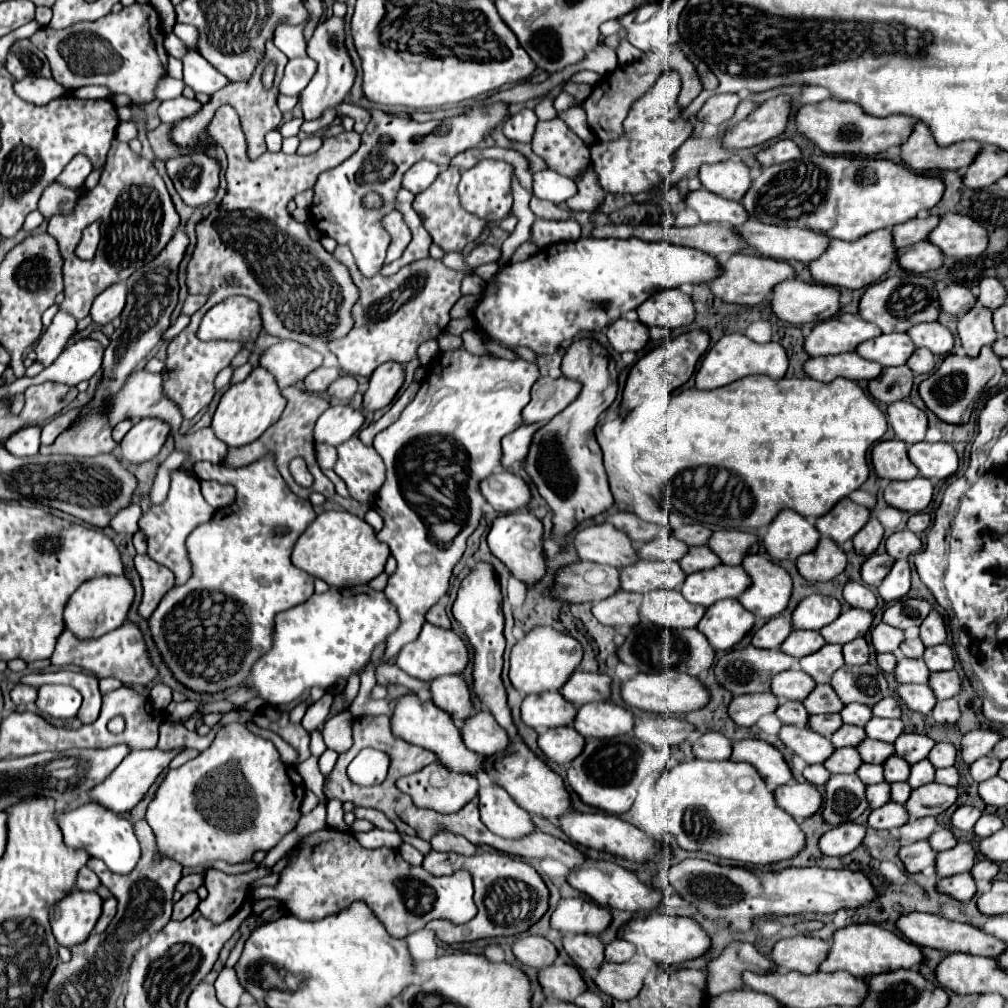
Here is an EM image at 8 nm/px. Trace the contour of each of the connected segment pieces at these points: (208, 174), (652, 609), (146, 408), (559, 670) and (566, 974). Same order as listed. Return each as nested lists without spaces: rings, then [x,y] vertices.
[[[191,152],[169,158],[165,162],[167,174],[175,184],[175,190],[189,206],[209,204],[219,188],[219,160],[205,152]]]
[[[653,590],[641,604],[641,616],[667,628],[695,628],[703,614],[703,606],[689,604],[677,590]]]
[[[143,370],[133,372],[125,380],[125,386],[117,394],[113,394],[113,398],[109,398],[109,402],[105,402],[109,424],[115,426],[115,424],[119,424],[121,420],[127,420],[127,418],[129,420],[133,420],[133,418],[141,420],[141,418],[147,418],[147,416],[155,416],[155,418],[161,418],[161,420],[169,422],[173,426],[173,434],[177,434],[179,424],[181,424],[183,418],[181,418],[179,408],[169,398],[165,398],[165,394],[161,390],[161,382],[163,382],[161,374],[151,374],[151,372],[143,372]]]
[[[539,626],[539,628],[533,628],[523,640],[519,640],[513,646],[509,680],[515,690],[525,694],[541,694],[541,692],[559,690],[575,672],[575,668],[581,664],[581,658],[583,658],[583,648],[575,638],[563,632],[557,632],[549,626]]]
[[[553,964],[539,970],[539,984],[547,1000],[573,1002],[579,994],[587,990],[579,970],[569,964]]]

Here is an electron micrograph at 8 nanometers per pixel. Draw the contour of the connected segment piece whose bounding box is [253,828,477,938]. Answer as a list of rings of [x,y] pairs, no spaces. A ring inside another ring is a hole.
[[[323,828],[307,838],[303,838],[295,850],[289,852],[291,860],[287,868],[281,872],[281,880],[277,886],[259,886],[253,890],[253,900],[263,900],[263,898],[275,898],[285,904],[285,908],[301,918],[301,920],[321,920],[327,918],[329,914],[341,912],[351,906],[351,902],[363,900],[373,914],[385,924],[387,932],[393,938],[405,938],[421,928],[425,928],[427,922],[437,920],[437,918],[449,918],[455,924],[465,924],[469,922],[475,914],[477,908],[473,904],[473,882],[471,876],[465,870],[459,870],[451,876],[433,876],[427,874],[423,866],[411,866],[401,858],[401,854],[393,848],[377,848],[377,850],[367,850],[363,848],[351,832],[339,832],[331,828]]]

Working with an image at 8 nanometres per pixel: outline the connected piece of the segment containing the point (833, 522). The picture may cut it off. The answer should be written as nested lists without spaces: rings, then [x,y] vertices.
[[[843,498],[831,512],[817,518],[815,526],[823,536],[829,536],[839,546],[843,546],[867,524],[869,516],[871,516],[871,510],[867,506],[861,506],[849,498]]]

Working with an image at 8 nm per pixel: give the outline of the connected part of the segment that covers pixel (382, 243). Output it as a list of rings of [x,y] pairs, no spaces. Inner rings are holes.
[[[477,102],[473,108],[459,116],[421,124],[411,118],[371,110],[371,122],[361,134],[359,150],[339,166],[319,176],[309,222],[321,234],[335,238],[337,244],[347,244],[363,276],[375,276],[385,262],[385,252],[389,246],[389,236],[381,226],[381,218],[395,208],[395,194],[401,188],[403,174],[419,160],[431,160],[439,166],[447,166],[455,154],[479,146],[485,136],[491,134],[495,126],[507,118],[507,114],[509,104],[505,102]],[[369,192],[379,194],[383,200],[383,204],[375,210],[363,206],[363,198]]]

